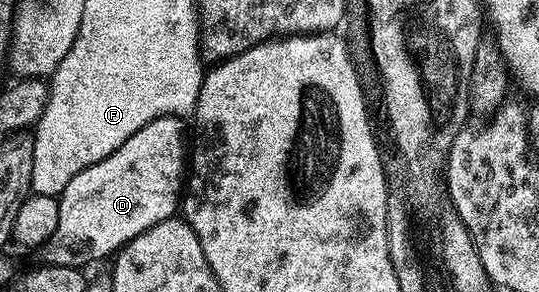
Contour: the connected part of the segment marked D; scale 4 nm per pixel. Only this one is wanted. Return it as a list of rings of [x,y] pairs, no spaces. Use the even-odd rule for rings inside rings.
[[[176,115],[156,118],[129,137],[111,156],[73,176],[58,197],[59,224],[40,249],[40,259],[46,265],[83,268],[89,262],[114,255],[135,236],[174,217],[181,202],[187,172],[184,122]]]

